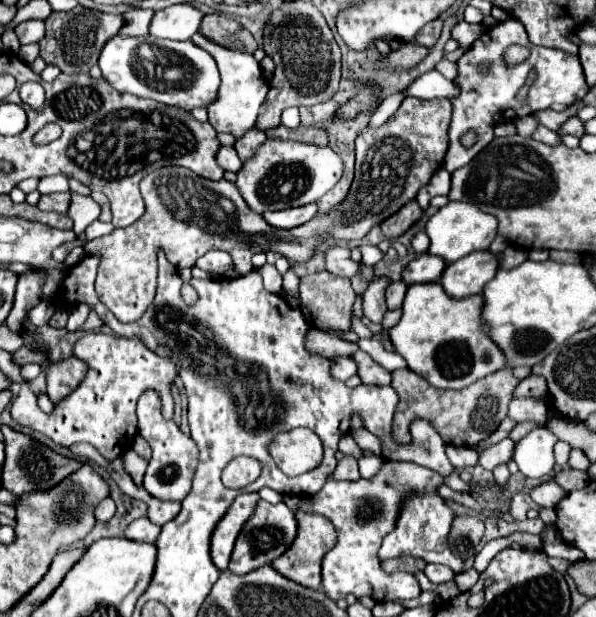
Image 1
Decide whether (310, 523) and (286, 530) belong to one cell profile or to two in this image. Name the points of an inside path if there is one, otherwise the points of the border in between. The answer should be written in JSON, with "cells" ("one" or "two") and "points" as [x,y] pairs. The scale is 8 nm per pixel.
{"cells":"two","points":[[270,565],[276,558],[283,555],[295,540],[297,534],[295,511]]}

